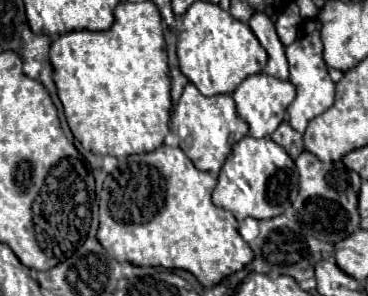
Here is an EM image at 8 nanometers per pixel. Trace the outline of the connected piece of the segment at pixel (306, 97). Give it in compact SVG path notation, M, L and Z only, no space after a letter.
M307 19L301 29L299 35L295 39L293 45L289 45L287 49L287 61L289 61L289 81L295 85L297 89L297 97L295 101L287 107L289 113L289 123L293 129L297 129L299 133L305 131L307 123L321 115L323 111L327 111L333 103L335 97L335 83L331 81L329 73L327 73L327 65L323 63L323 43L321 43L321 23L317 19Z

